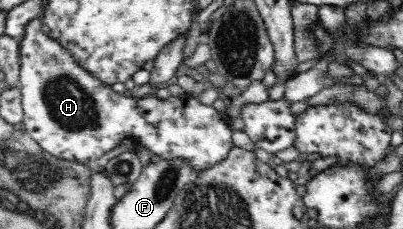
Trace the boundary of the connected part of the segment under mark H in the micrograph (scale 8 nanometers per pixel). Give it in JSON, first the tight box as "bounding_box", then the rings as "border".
{"bounding_box":[20,17,233,172],"border":[[[32,17],[25,28],[20,44],[20,91],[24,119],[20,126],[39,144],[39,147],[57,159],[76,161],[89,165],[90,161],[101,159],[103,155],[117,149],[125,140],[131,141],[132,151],[147,149],[169,161],[186,161],[195,172],[205,171],[213,165],[219,165],[229,151],[233,149],[233,131],[227,116],[216,111],[213,106],[203,105],[197,98],[167,97],[160,99],[156,95],[147,95],[139,99],[112,91],[111,87],[101,84],[91,73],[81,66],[73,64],[73,58],[67,50],[41,32],[42,18]]]}

